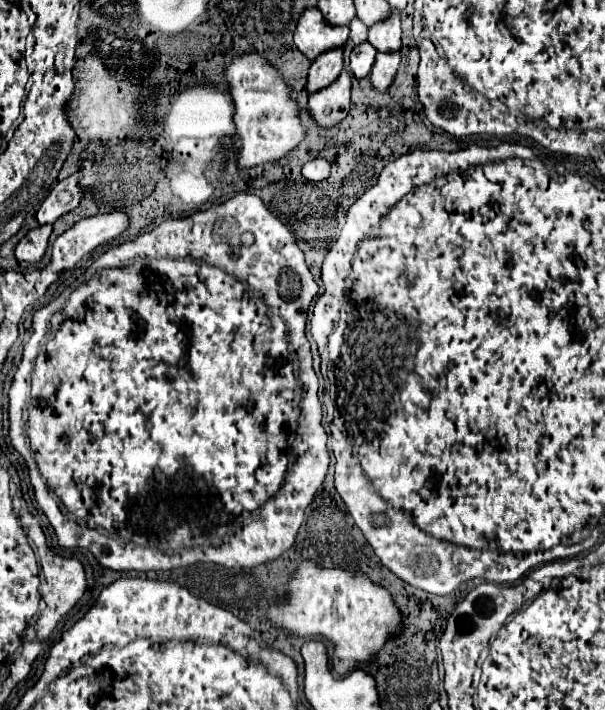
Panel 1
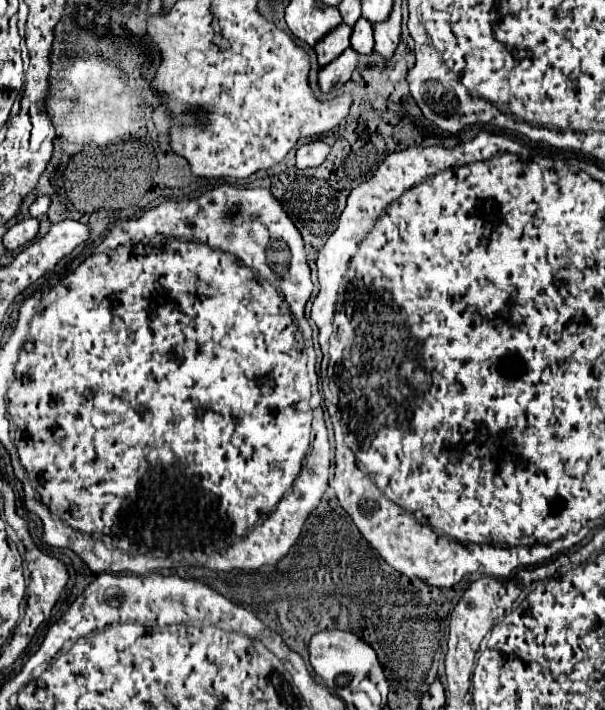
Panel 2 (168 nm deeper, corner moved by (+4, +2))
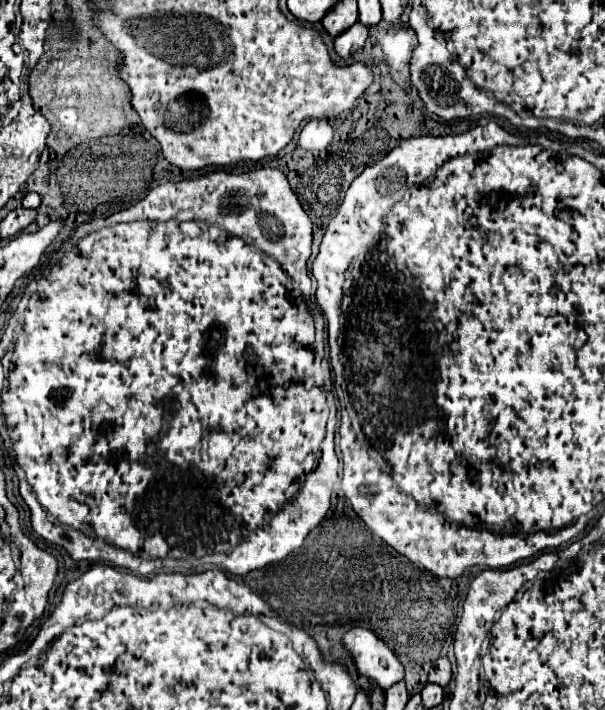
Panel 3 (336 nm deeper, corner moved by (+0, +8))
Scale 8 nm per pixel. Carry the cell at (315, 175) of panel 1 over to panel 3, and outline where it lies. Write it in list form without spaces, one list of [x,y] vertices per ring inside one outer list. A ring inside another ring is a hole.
[[[310,119],[300,133],[300,147],[322,151],[332,143],[332,125],[328,119]]]

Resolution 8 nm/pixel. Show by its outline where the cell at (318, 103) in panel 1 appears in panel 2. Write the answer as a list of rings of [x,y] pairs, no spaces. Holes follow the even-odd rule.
[[[348,47],[340,57],[336,57],[336,61],[328,63],[328,67],[324,67],[320,71],[320,75],[318,75],[320,91],[324,95],[336,93],[344,83],[350,81],[350,75],[356,69],[356,63],[358,63],[358,55],[356,55],[356,51],[352,51]]]

